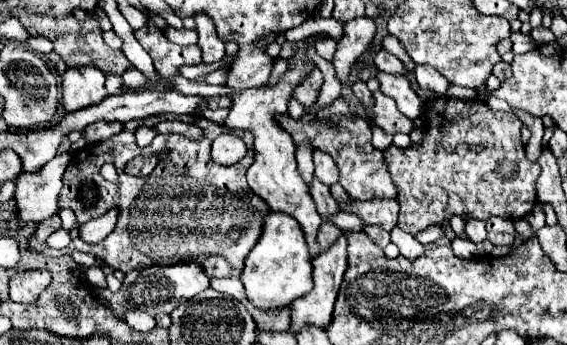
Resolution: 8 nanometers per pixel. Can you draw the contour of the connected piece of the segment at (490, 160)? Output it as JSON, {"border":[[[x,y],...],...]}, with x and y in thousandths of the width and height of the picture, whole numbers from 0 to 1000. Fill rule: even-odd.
{"border":[[[767,287],[764,304],[750,304],[750,333],[757,345],[753,386],[746,397],[746,414],[721,420],[718,432],[707,426],[683,426],[679,432],[679,467],[686,484],[686,501],[693,507],[693,525],[704,542],[704,577],[707,594],[704,612],[704,658],[725,681],[735,681],[757,652],[781,646],[799,617],[817,623],[827,617],[834,635],[859,641],[866,623],[887,629],[887,635],[919,635],[926,629],[944,583],[947,554],[940,548],[947,513],[954,507],[951,478],[937,472],[926,455],[922,414],[919,414],[919,345],[908,328],[873,328],[859,310],[852,293],[810,293],[810,287]]]}

